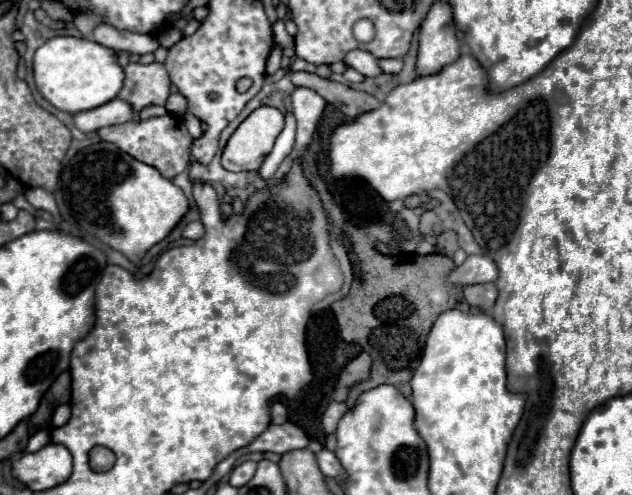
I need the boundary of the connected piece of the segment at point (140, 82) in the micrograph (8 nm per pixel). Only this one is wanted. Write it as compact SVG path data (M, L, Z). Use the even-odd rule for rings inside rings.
M130 63L124 69L124 87L118 93L118 99L126 101L132 111L134 119L138 119L140 111L150 105L164 105L170 95L170 79L164 65L150 63Z

